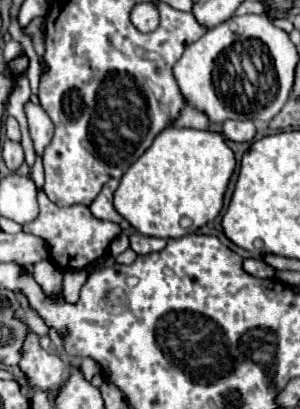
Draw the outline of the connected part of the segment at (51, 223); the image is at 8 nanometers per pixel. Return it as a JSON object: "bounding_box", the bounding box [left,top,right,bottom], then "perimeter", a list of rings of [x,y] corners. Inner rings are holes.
{"bounding_box":[24,190,122,270],"perimeter":[[[38,190],[38,204],[40,204],[40,216],[34,222],[28,222],[24,226],[24,232],[40,236],[48,244],[50,260],[58,270],[82,270],[88,264],[104,258],[108,254],[110,242],[122,232],[118,224],[94,218],[86,206],[70,206],[70,208],[56,206],[54,202],[50,202],[44,190]]]}

